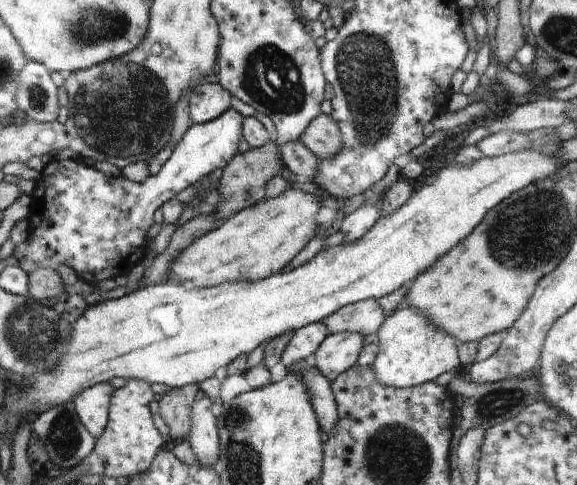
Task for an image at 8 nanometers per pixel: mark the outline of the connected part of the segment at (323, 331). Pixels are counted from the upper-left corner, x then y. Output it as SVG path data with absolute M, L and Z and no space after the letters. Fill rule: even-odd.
M323 321L296 330L282 354L281 363L288 367L294 362L309 360L328 337L328 326Z

